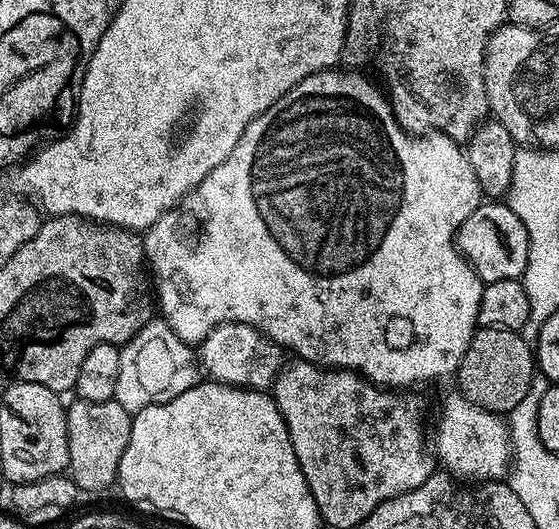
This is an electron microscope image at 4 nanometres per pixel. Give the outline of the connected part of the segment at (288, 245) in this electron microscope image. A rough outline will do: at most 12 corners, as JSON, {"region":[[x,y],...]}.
{"region":[[332,67],[142,234],[186,345],[407,391],[485,284],[452,137]]}

